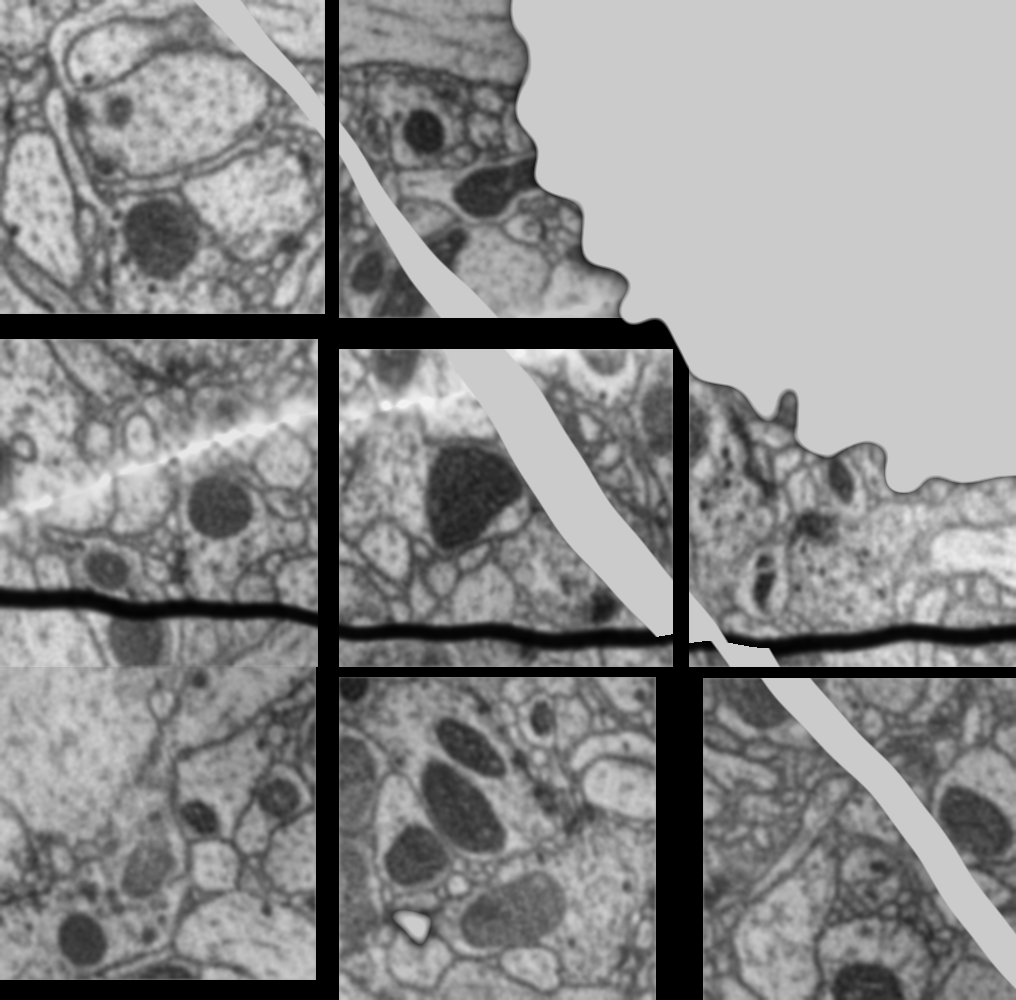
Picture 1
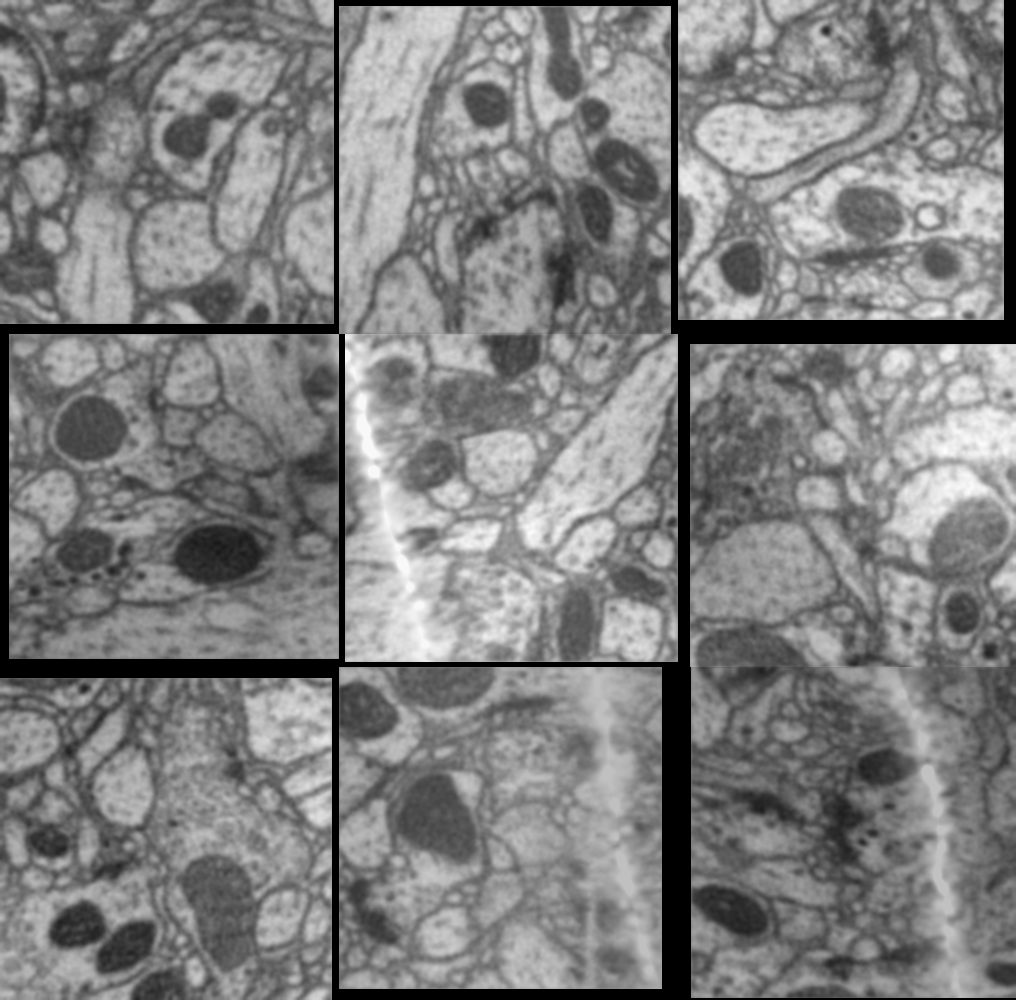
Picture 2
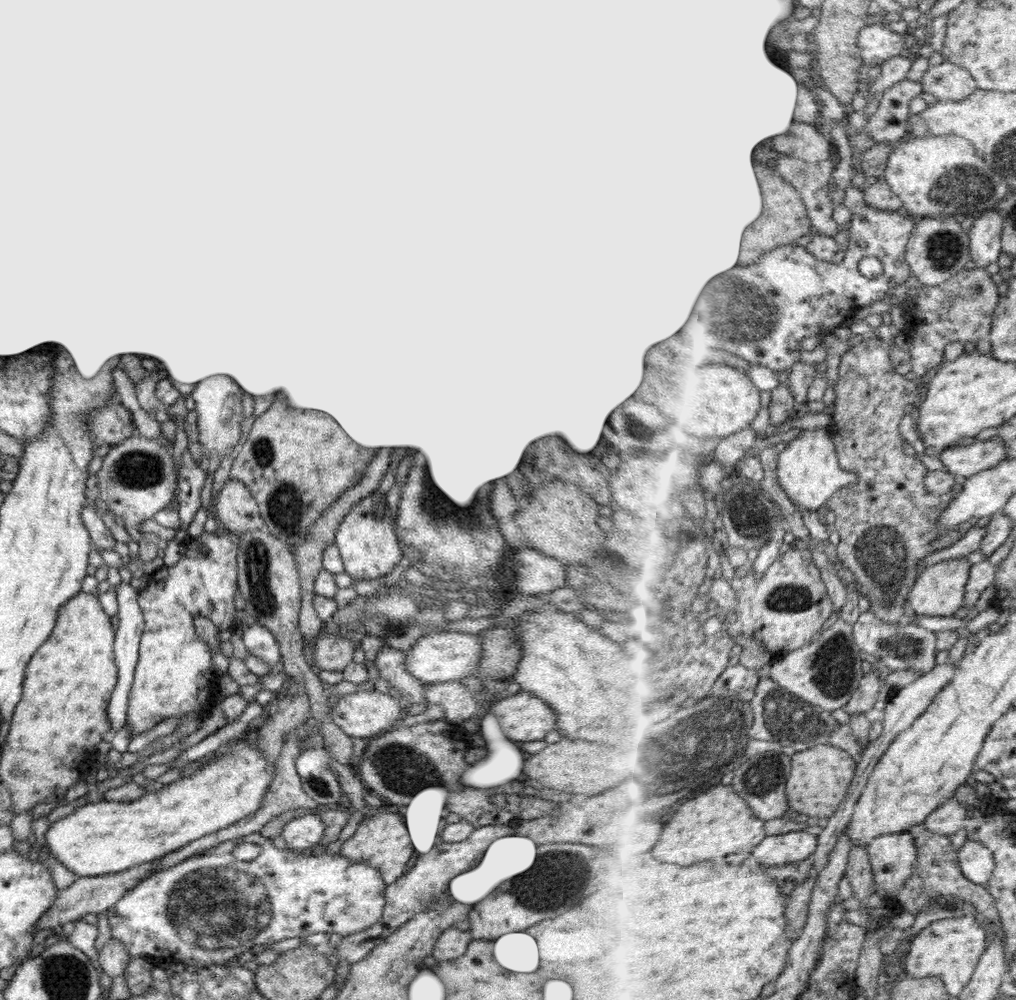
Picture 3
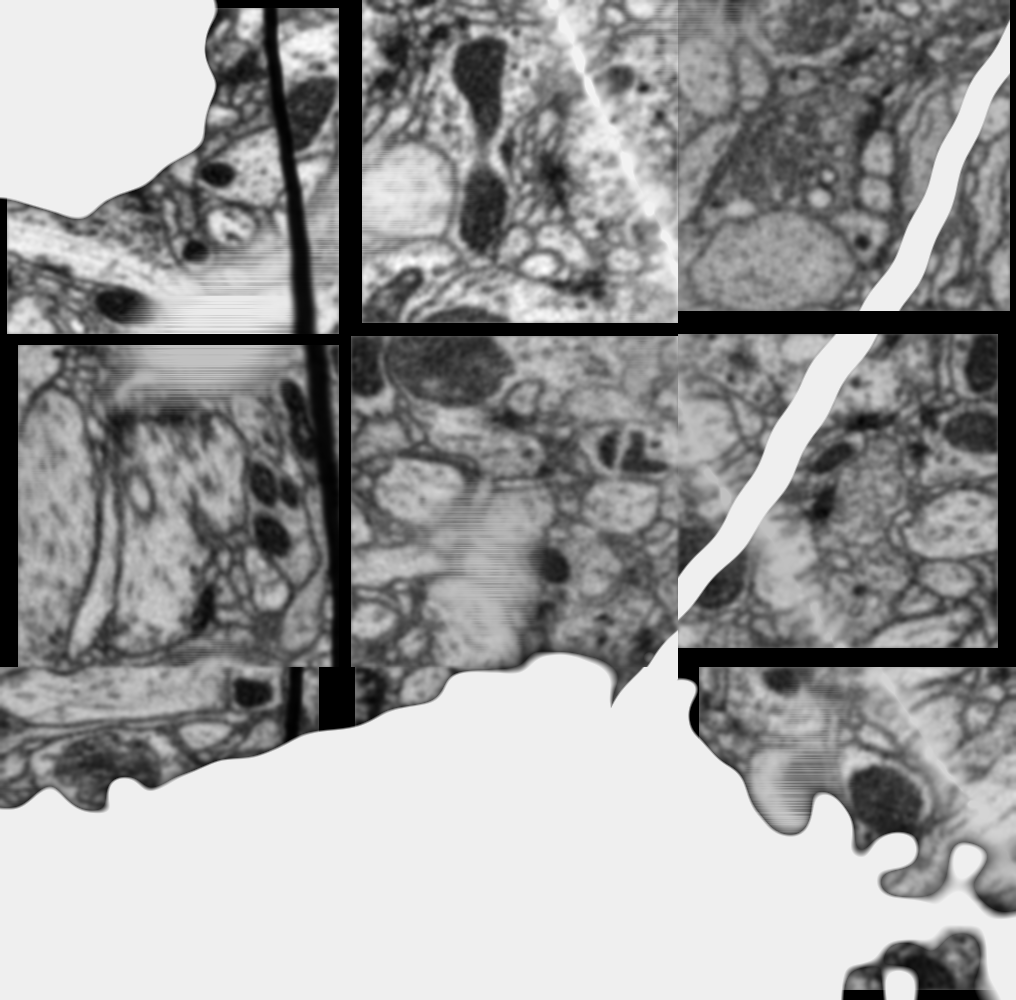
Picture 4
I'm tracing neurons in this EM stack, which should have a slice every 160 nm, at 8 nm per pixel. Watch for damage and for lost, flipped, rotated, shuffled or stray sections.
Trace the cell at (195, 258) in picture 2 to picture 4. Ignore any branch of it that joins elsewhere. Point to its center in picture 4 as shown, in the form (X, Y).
(249, 173)

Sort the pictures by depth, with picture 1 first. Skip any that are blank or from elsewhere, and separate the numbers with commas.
1, 2, 3, 4

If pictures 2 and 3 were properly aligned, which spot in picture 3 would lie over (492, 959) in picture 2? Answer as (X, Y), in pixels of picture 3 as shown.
(535, 677)

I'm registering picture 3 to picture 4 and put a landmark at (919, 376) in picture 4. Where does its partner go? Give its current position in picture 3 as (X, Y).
(883, 267)

